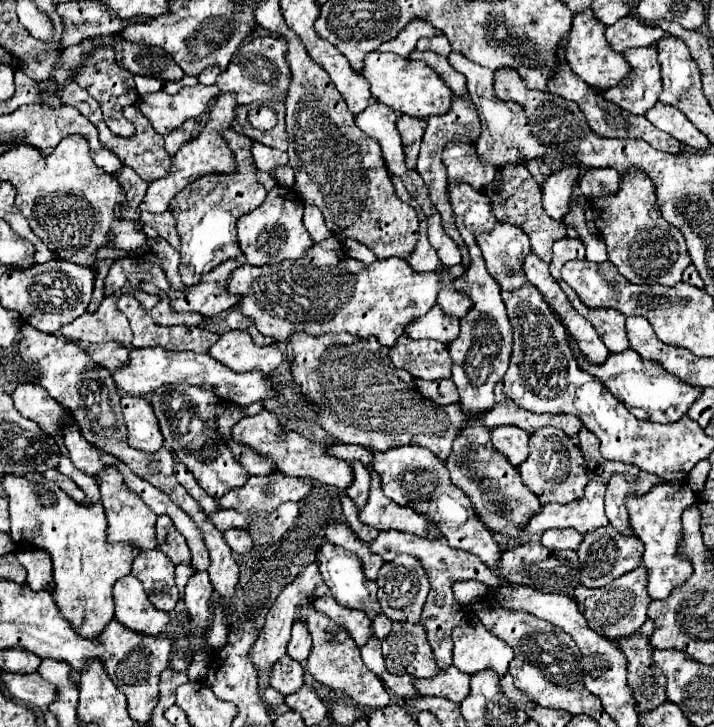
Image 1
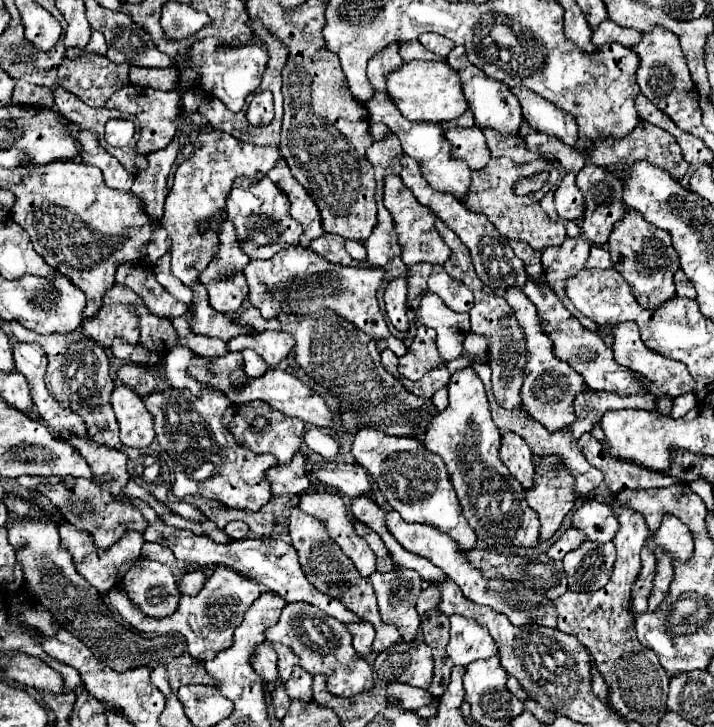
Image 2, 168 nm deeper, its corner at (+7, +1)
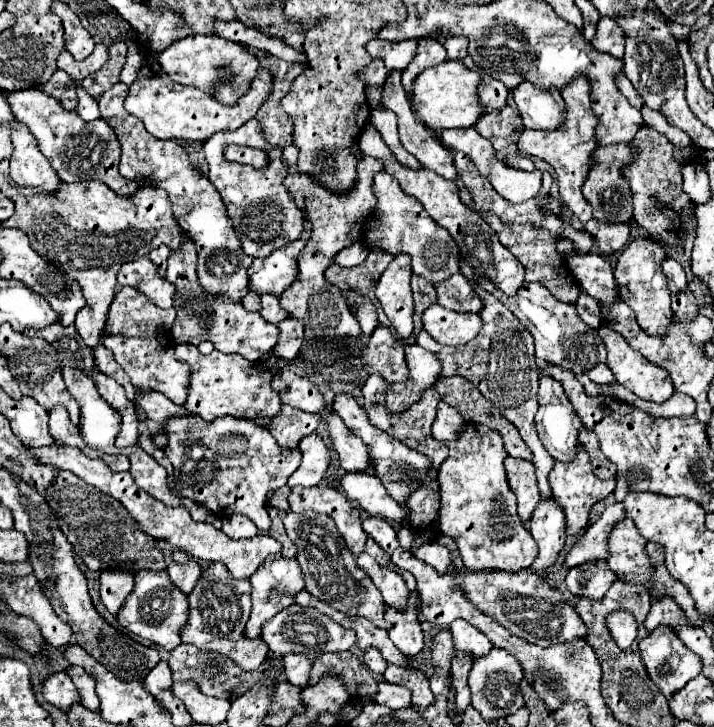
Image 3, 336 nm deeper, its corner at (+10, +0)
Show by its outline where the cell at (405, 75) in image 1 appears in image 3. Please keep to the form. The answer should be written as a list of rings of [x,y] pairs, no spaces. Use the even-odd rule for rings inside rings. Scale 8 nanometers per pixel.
[[[445,60],[439,66],[427,68],[417,76],[413,84],[411,108],[415,116],[435,132],[443,132],[447,128],[471,128],[483,116],[485,106],[479,104],[477,88],[481,84],[481,76],[469,70],[461,60]]]

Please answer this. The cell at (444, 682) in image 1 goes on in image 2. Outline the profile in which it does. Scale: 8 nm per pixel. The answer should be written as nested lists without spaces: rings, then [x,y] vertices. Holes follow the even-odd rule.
[[[390,683],[386,689],[386,697],[388,697],[388,701],[398,699],[402,703],[402,707],[408,711],[416,711],[424,703],[434,703],[434,699],[432,699],[432,695],[428,695],[428,691],[418,689],[418,687],[408,687],[406,683]]]

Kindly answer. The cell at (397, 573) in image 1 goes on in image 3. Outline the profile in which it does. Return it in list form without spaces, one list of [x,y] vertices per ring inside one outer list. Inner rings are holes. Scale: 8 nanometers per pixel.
[[[417,594],[409,596],[409,604],[407,604],[405,612],[399,612],[399,610],[387,606],[385,620],[389,620],[393,624],[393,628],[389,630],[389,638],[401,652],[405,652],[407,656],[415,656],[421,652],[423,630],[421,630],[419,618],[417,618]]]

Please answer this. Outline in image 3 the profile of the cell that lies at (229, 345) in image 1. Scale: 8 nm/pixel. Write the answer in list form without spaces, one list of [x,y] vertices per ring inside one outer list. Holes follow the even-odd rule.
[[[285,318],[279,324],[279,330],[281,330],[281,334],[279,334],[277,346],[273,348],[273,354],[279,358],[285,358],[285,360],[293,360],[299,354],[299,348],[305,340],[303,324],[297,318]]]

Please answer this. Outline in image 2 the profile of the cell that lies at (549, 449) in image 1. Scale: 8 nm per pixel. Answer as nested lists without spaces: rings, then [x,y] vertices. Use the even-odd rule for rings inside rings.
[[[544,455],[544,457],[540,457],[540,461],[536,461],[536,475],[538,477],[534,481],[534,487],[526,489],[526,501],[538,513],[538,519],[540,519],[540,537],[548,539],[560,527],[564,515],[570,509],[574,509],[574,505],[578,503],[580,497],[576,495],[576,489],[574,489],[576,479],[572,479],[570,471],[564,467],[564,463],[560,463],[558,455]]]

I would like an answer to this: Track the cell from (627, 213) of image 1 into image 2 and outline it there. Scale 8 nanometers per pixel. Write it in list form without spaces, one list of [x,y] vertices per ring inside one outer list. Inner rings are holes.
[[[624,207],[624,219],[620,219],[612,229],[606,249],[610,253],[614,269],[628,281],[642,307],[658,307],[674,295],[672,275],[678,271],[680,261],[676,249],[672,247],[672,235],[668,235],[668,231],[660,231],[656,225],[648,223],[644,215],[630,211],[630,207]]]

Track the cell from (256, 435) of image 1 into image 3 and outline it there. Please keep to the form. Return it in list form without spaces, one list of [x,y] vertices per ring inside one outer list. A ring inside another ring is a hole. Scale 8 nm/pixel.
[[[349,472],[341,480],[341,488],[345,490],[347,498],[359,504],[359,508],[367,514],[407,526],[405,508],[401,508],[401,504],[397,504],[397,500],[387,494],[385,486],[377,476],[367,472]]]

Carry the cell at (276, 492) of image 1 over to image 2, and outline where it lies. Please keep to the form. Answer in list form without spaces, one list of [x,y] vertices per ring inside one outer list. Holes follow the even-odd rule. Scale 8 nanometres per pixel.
[[[298,451],[288,465],[278,465],[270,467],[266,471],[266,479],[272,487],[274,495],[300,495],[310,487],[308,481],[308,471],[306,471],[306,453]]]

